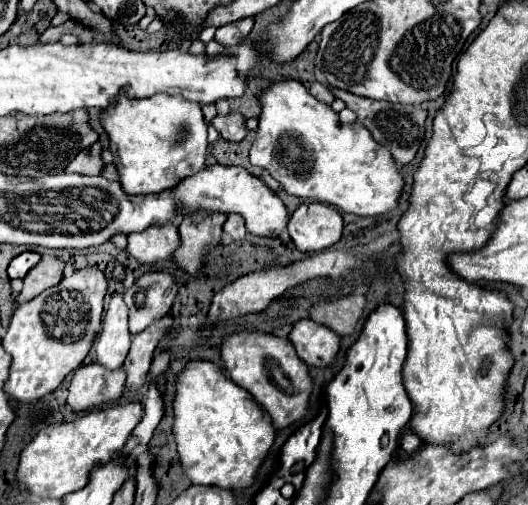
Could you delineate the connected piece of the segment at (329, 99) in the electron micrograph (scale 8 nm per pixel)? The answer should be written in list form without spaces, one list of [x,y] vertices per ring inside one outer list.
[[[313,81],[313,83],[309,85],[309,91],[311,91],[311,95],[313,95],[315,99],[319,99],[319,101],[323,101],[323,103],[327,103],[327,105],[331,105],[331,103],[335,101],[333,93],[331,93],[325,85],[321,85],[321,83],[317,83],[317,81]]]

